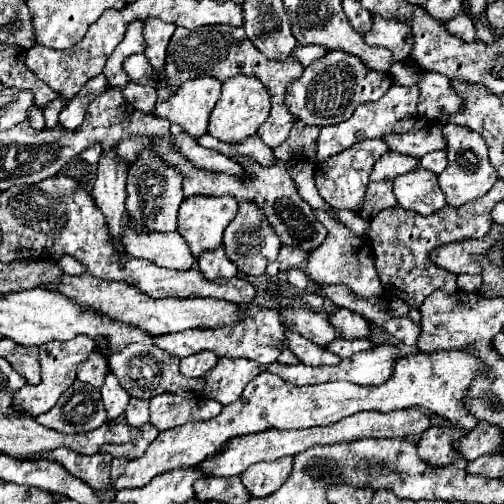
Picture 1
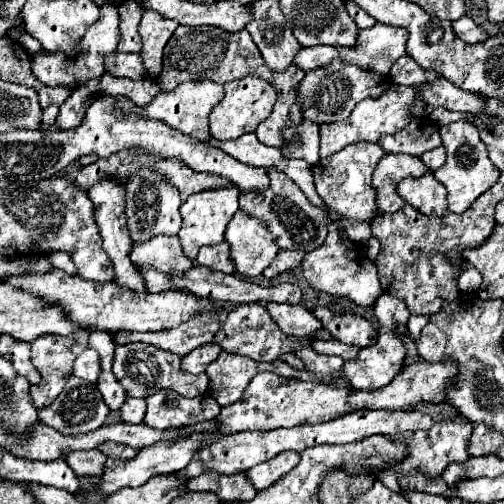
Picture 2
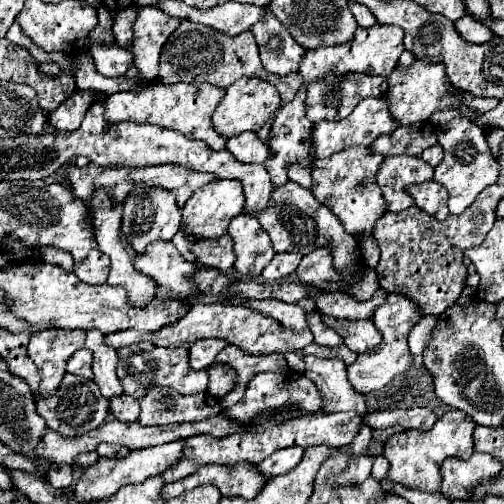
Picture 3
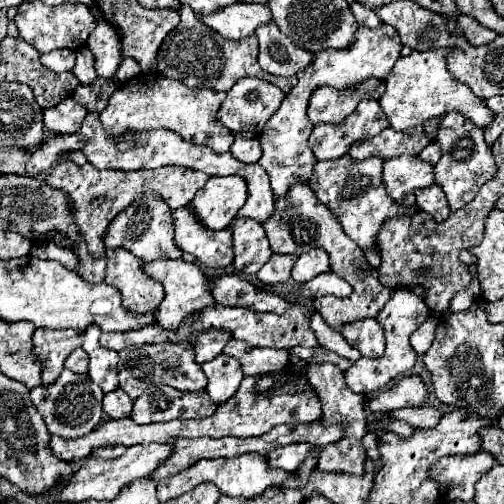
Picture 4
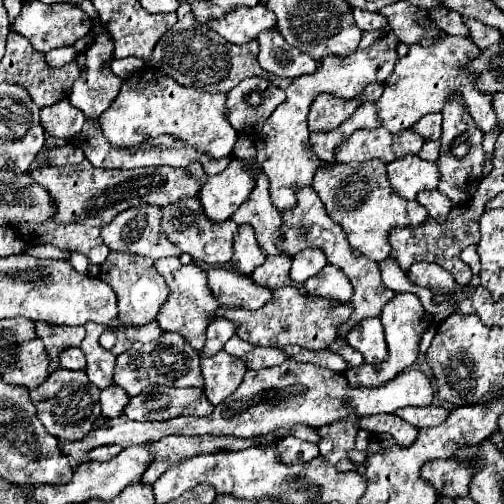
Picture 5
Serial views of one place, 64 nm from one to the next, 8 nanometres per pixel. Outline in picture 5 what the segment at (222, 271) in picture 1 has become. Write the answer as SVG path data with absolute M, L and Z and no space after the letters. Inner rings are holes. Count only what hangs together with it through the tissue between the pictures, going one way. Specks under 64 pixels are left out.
M196 198L182 200L180 204L172 204L168 208L162 208L164 212L164 234L172 244L176 244L182 252L190 254L198 262L206 264L226 264L232 258L232 238L238 230L238 224L232 224L232 220L226 220L226 224L210 222L204 216L204 210Z

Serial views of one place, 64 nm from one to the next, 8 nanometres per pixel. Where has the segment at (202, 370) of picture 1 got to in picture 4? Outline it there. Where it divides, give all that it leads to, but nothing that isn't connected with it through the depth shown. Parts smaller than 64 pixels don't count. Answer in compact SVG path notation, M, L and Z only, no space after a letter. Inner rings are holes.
M204 332L204 336L198 336L194 344L194 360L196 364L204 364L220 356L222 348L232 336L224 336L224 332Z

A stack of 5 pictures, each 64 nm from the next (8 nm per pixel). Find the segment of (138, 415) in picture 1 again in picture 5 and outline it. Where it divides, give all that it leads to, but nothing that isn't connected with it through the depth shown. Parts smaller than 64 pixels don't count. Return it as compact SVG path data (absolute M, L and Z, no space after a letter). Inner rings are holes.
M114 384L112 388L102 390L102 394L100 394L102 414L108 416L108 418L118 418L118 416L122 416L128 402L130 402L128 394L126 394L120 386L116 386L116 384Z

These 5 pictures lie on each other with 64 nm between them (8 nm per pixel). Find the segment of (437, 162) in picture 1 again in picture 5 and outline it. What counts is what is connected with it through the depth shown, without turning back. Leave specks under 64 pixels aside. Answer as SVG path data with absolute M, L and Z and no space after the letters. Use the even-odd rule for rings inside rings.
M424 142L422 150L420 150L420 158L422 160L430 160L430 162L436 162L438 160L438 152L440 152L440 142Z

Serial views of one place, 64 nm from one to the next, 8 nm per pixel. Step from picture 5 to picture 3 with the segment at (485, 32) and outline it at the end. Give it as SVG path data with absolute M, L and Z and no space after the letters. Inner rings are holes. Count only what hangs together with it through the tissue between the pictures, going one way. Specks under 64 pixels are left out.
M462 16L460 20L454 22L458 34L466 40L466 42L472 42L472 44L484 44L488 40L492 40L492 30L480 22L476 22L472 16Z

